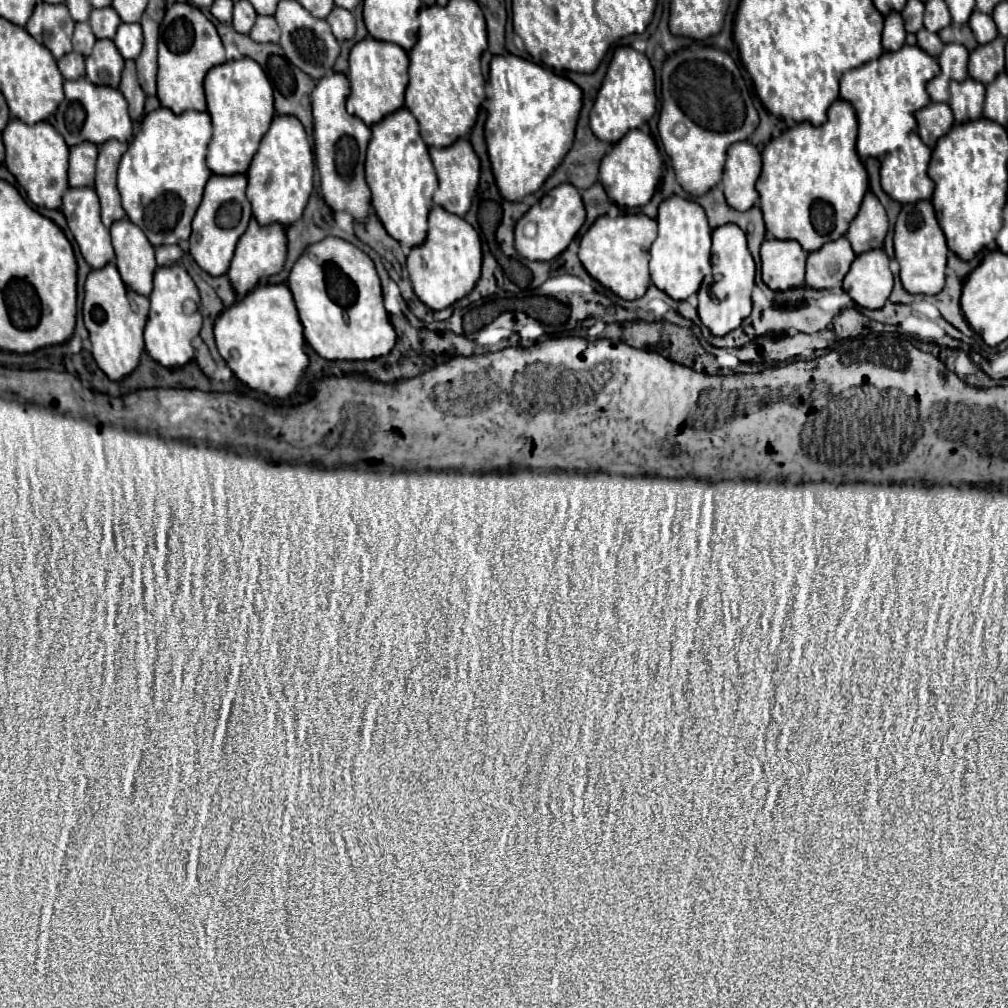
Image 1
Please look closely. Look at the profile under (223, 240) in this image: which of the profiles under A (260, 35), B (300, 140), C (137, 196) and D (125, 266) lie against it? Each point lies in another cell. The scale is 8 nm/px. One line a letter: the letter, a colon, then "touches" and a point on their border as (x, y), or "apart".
A: apart
B: touches (246, 195)
C: touches (197, 207)
D: apart

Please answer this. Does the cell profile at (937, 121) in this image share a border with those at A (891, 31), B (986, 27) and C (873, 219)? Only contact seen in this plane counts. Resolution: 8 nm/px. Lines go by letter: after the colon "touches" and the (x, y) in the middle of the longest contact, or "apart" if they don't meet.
A: apart
B: apart
C: apart

